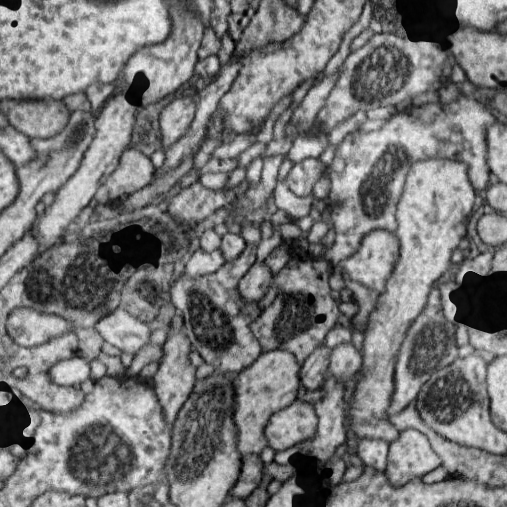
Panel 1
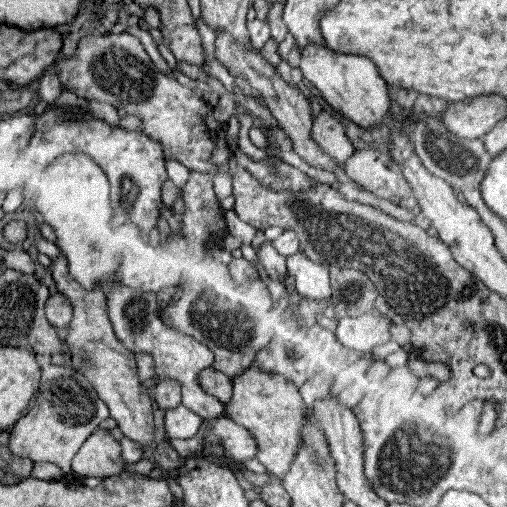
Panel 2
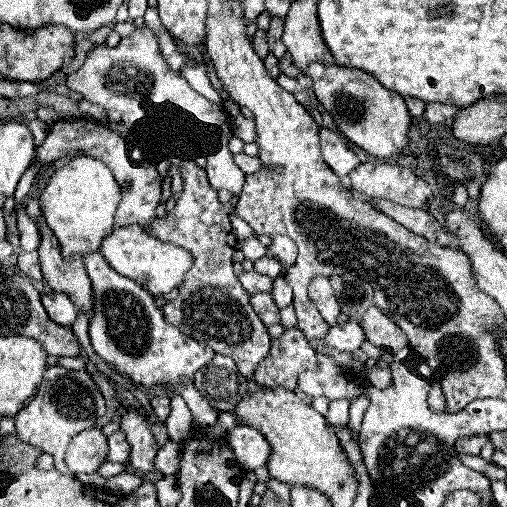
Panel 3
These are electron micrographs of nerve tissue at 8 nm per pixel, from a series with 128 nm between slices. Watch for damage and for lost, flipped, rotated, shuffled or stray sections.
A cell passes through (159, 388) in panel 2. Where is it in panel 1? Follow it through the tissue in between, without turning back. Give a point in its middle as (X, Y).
(345, 361)

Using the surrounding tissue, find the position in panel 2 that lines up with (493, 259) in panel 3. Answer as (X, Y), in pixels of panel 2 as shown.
(488, 256)

